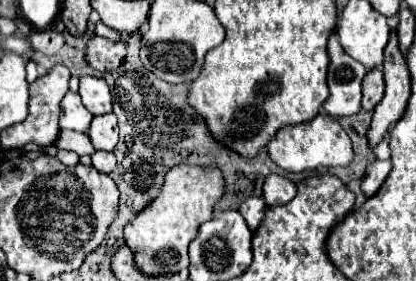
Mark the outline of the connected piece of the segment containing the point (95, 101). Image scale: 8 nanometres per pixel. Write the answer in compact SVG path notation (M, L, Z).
M93 75L81 77L79 95L91 115L111 113L111 91L109 91L109 85L105 83L105 79L93 77Z

